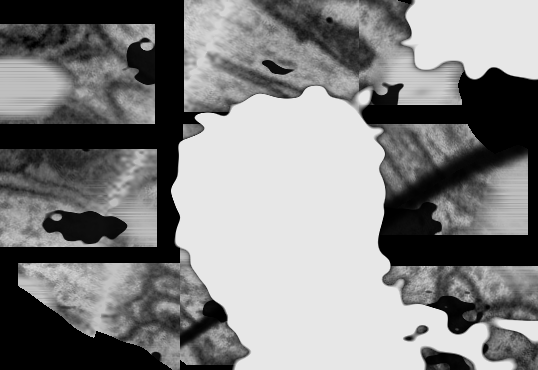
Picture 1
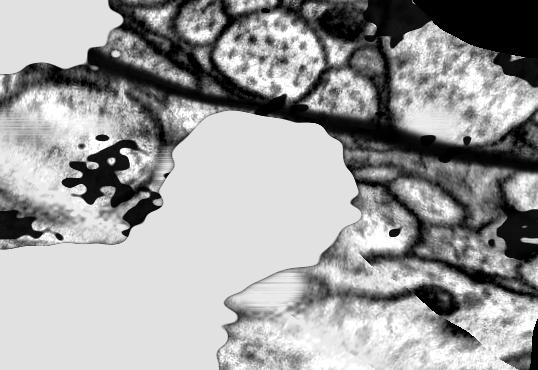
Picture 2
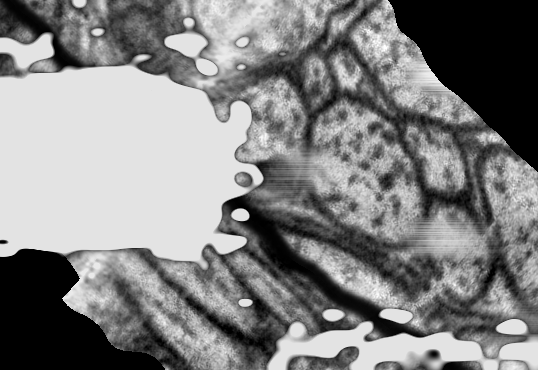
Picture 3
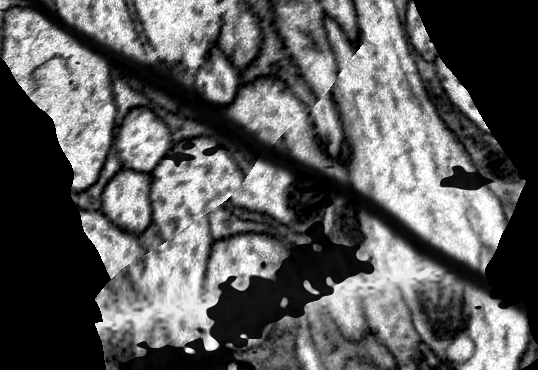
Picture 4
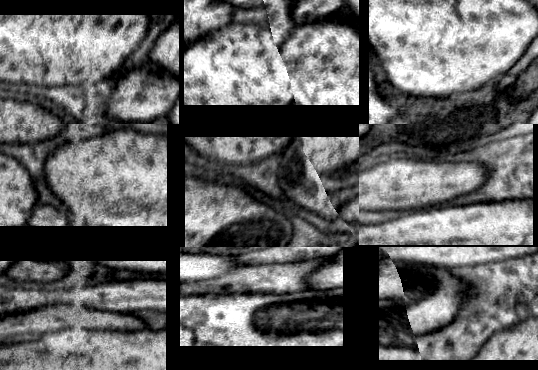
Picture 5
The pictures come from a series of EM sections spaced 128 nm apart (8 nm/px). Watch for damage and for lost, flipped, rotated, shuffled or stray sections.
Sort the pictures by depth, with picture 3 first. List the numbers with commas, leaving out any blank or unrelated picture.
3, 1, 5, 4, 2

